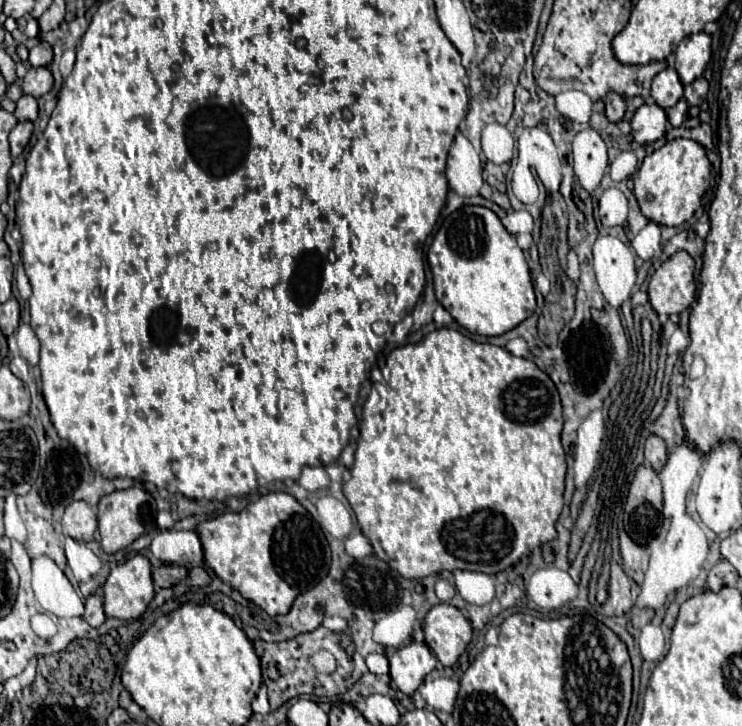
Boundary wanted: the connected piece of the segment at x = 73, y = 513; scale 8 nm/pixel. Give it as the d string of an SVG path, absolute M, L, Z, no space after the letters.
M73 501L65 507L61 525L63 533L73 537L75 541L93 541L97 529L97 513L89 503Z

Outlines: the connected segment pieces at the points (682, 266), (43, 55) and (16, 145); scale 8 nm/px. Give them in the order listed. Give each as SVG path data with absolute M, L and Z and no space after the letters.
M689 253L671 255L649 281L649 303L659 315L673 315L687 309L695 299L695 261Z
M39 41L35 47L29 49L29 63L33 67L45 67L53 61L53 49L47 41Z
M17 123L17 127L9 133L9 143L11 143L11 157L15 159L17 155L21 155L21 151L25 149L25 145L29 143L33 133L33 123Z

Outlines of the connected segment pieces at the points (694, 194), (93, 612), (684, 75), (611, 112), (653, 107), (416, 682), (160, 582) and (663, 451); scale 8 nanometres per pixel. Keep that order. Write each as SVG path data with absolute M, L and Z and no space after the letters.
M673 139L663 147L647 155L633 175L633 193L643 215L659 225L681 225L691 219L695 209L701 205L701 197L712 182L712 165L705 155L705 149L693 139Z
M89 595L87 601L85 601L85 615L83 619L91 625L91 627L101 627L103 621L107 619L105 617L105 611L103 611L103 597L101 595Z
M703 31L685 37L675 51L675 69L683 83L701 77L711 59L711 37Z
M609 91L609 93L607 93L607 97L605 97L605 111L607 111L609 121L613 121L613 123L621 121L621 119L623 119L623 115L625 115L625 109L627 109L625 99L623 99L619 93Z
M657 103L641 105L631 119L631 135L635 143L645 145L661 139L667 129L667 113Z
M411 641L409 645L403 645L389 657L389 665L391 679L397 685L397 689L405 695L413 695L425 679L425 675L429 675L435 669L437 659L425 643Z
M161 565L153 571L153 581L157 587L173 587L183 581L187 575L187 567L181 565Z
M649 435L647 441L645 441L645 461L655 471L659 471L665 463L665 455L667 455L667 447L665 447L663 439L657 437L657 435Z

